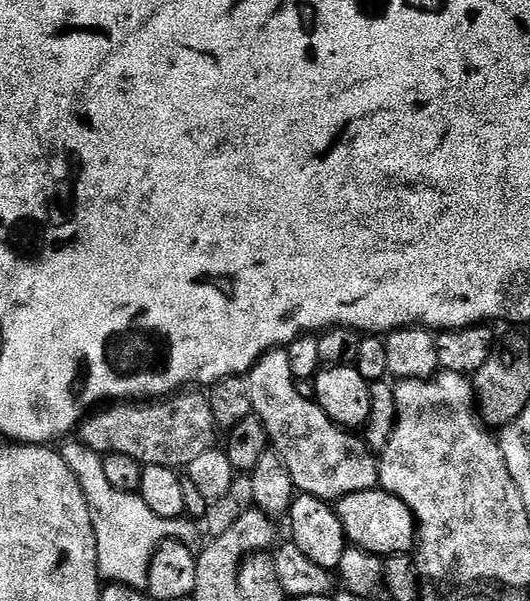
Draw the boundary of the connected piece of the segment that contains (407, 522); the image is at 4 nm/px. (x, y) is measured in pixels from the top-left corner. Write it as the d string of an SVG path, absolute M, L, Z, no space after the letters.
M379 488L347 494L334 506L344 537L355 549L375 556L411 555L418 542L418 527L412 510L398 496Z

